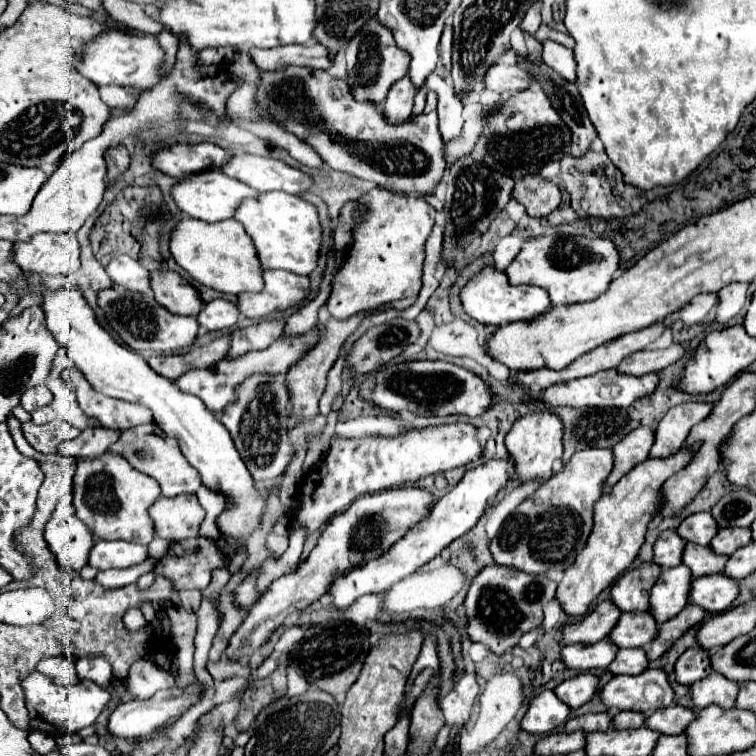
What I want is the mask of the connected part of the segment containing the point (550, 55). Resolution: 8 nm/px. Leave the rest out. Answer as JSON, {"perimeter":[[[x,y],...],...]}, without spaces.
{"perimeter":[[[544,40],[542,42],[542,58],[558,74],[562,74],[566,80],[574,82],[576,62],[574,62],[574,54],[572,54],[570,48],[566,48],[566,46],[558,44],[558,42],[552,42],[552,40]]]}

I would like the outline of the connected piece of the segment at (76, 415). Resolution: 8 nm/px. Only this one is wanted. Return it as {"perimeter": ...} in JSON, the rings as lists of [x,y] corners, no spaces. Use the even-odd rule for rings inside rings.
{"perimeter":[[[54,366],[52,374],[50,374],[50,382],[46,384],[52,394],[54,394],[54,400],[50,402],[50,406],[54,408],[54,412],[58,414],[60,420],[66,420],[68,424],[76,426],[78,430],[86,430],[86,428],[94,428],[94,426],[100,426],[94,418],[88,418],[78,402],[76,402],[76,396],[74,392],[64,384],[64,380],[60,380],[60,368]]]}

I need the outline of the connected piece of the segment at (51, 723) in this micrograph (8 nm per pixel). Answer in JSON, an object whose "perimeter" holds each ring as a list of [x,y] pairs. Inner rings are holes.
{"perimeter":[[[30,672],[26,678],[22,678],[22,690],[26,694],[26,706],[30,712],[30,726],[34,730],[42,730],[52,736],[68,734],[68,732],[78,732],[100,716],[104,706],[110,700],[110,694],[96,686],[94,682],[80,682],[78,686],[66,688],[66,686],[56,686],[48,676],[40,672]]]}

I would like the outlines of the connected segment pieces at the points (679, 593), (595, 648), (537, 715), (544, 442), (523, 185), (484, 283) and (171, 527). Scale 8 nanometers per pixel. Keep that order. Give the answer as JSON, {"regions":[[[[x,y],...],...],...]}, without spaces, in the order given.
{"regions":[[[[684,564],[662,570],[658,582],[650,592],[650,606],[648,606],[648,612],[656,618],[658,624],[674,618],[688,604],[690,582],[692,574]]],[[[600,640],[596,644],[570,644],[562,648],[562,662],[568,670],[578,672],[606,670],[616,652],[618,648],[608,640]]],[[[544,690],[528,706],[520,728],[530,734],[550,734],[554,728],[562,726],[570,714],[570,708],[556,698],[552,690]]],[[[536,410],[528,412],[526,416],[520,416],[512,430],[506,436],[506,448],[516,464],[516,476],[522,482],[530,482],[532,478],[548,478],[552,474],[552,462],[562,458],[562,434],[564,424],[558,414],[550,410]]],[[[526,174],[524,178],[516,180],[512,194],[530,216],[548,216],[560,204],[558,186],[540,178],[538,174]]],[[[484,266],[478,274],[474,274],[460,290],[460,302],[470,318],[474,318],[480,324],[494,324],[494,326],[506,326],[516,320],[532,320],[534,316],[550,308],[548,292],[544,292],[538,286],[526,286],[526,284],[512,286],[504,270],[496,266]]],[[[180,494],[174,498],[158,498],[148,510],[154,520],[156,534],[166,540],[196,538],[204,522],[204,508],[198,504],[196,494]]]]}

